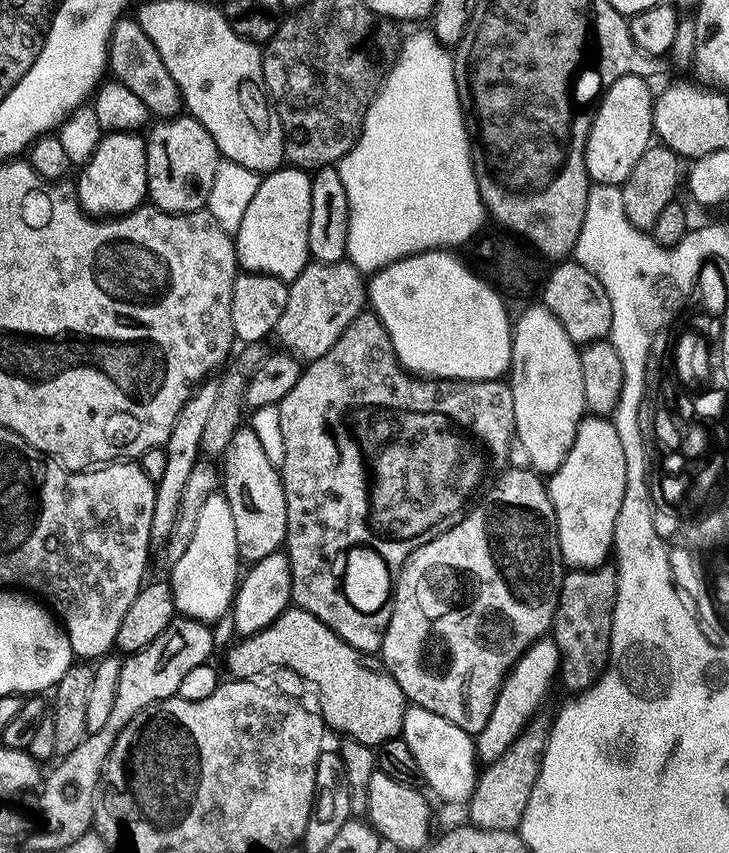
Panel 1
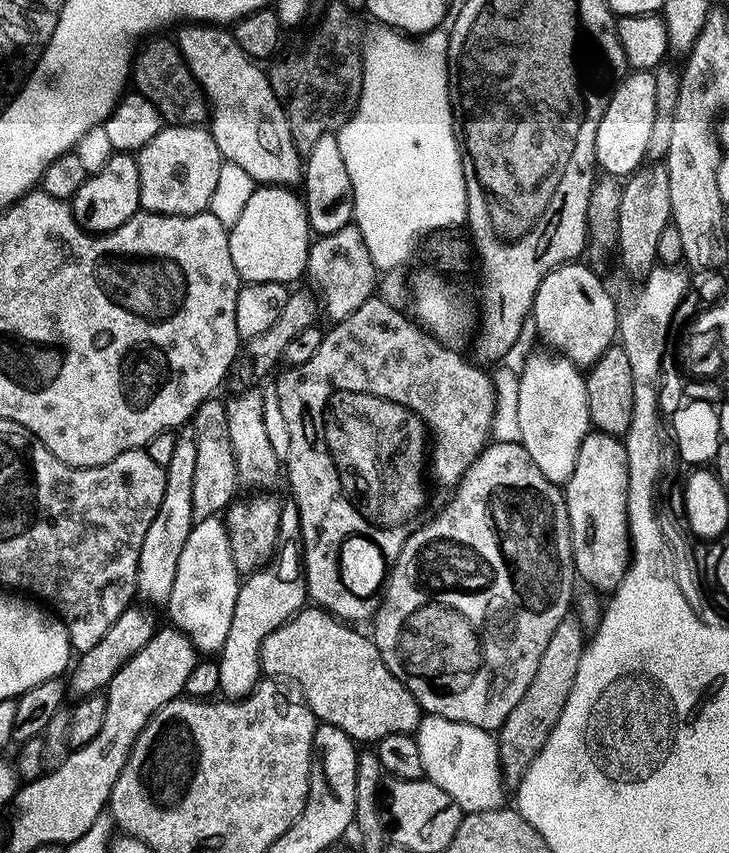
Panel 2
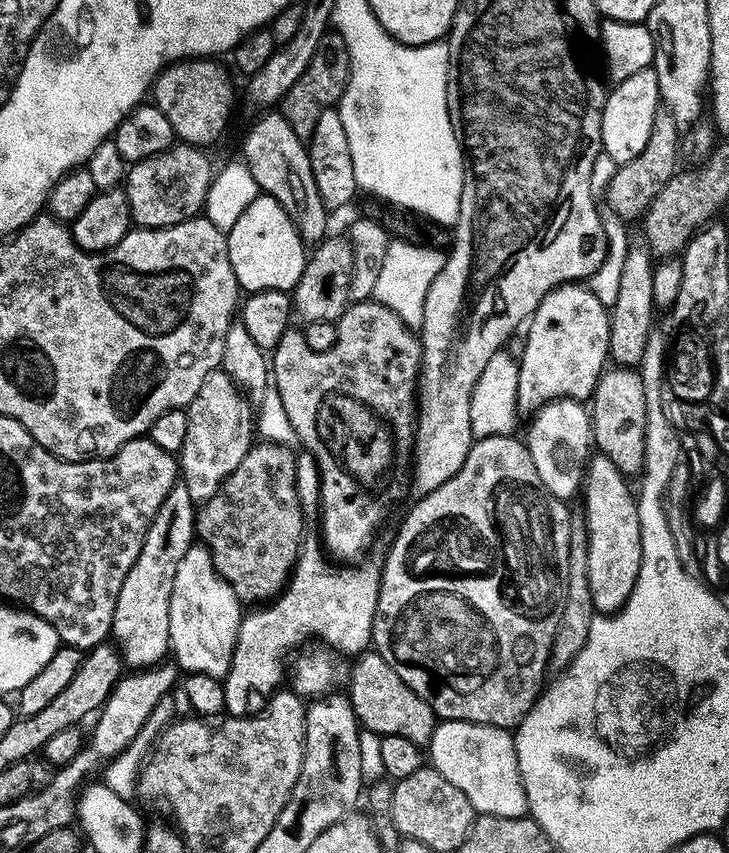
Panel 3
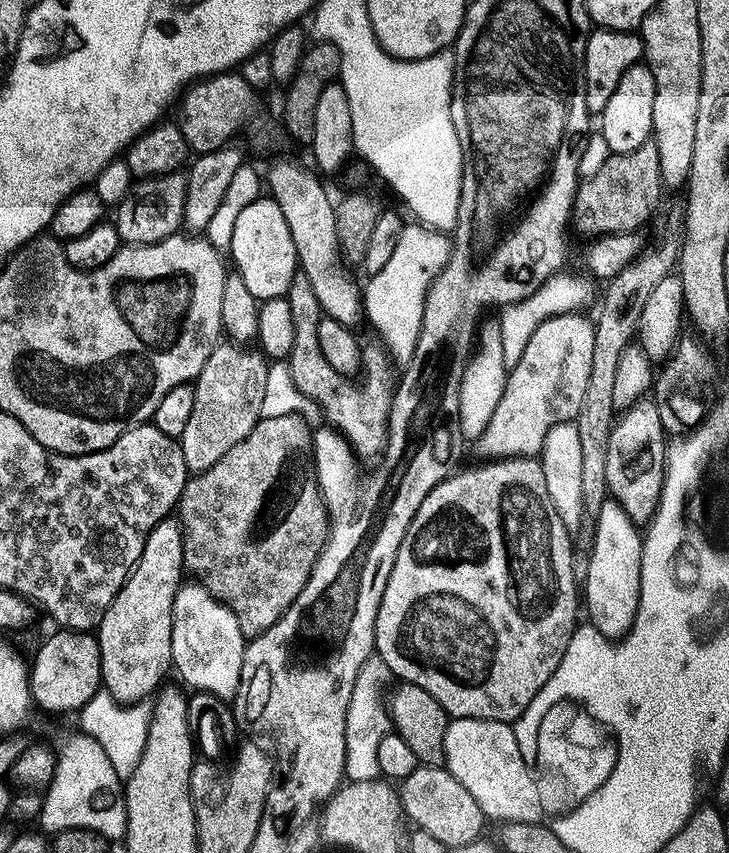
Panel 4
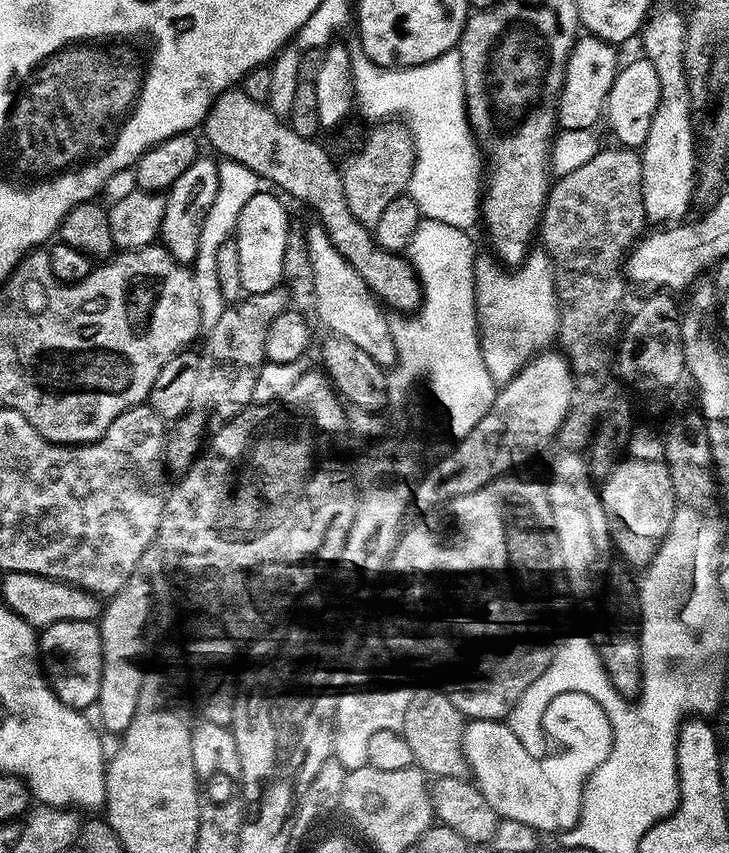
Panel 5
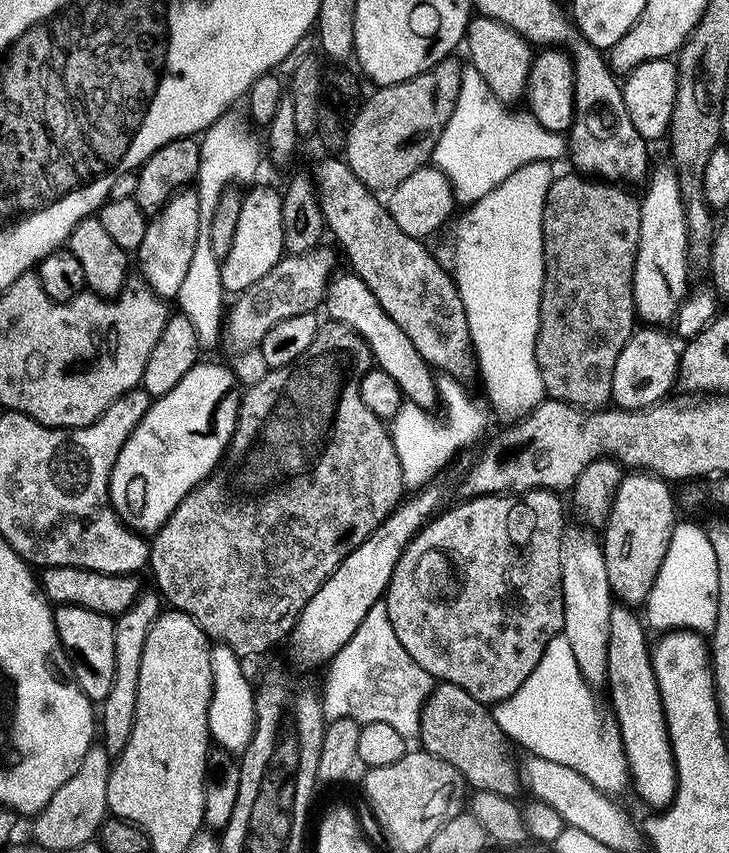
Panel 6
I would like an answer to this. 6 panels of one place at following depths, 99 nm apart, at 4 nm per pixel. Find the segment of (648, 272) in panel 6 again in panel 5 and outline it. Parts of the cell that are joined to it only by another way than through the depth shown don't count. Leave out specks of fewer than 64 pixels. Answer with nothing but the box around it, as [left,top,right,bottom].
[639,8,698,226]

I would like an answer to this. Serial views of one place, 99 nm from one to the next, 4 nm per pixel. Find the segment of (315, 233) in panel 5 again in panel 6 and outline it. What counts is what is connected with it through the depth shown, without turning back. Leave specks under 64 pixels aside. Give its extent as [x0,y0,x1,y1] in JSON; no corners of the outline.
[327,274,438,410]

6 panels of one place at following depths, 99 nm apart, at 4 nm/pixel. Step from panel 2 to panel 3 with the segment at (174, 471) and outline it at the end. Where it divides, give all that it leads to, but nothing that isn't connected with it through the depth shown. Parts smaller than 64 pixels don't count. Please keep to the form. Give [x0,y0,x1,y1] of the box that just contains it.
[111,482,197,670]

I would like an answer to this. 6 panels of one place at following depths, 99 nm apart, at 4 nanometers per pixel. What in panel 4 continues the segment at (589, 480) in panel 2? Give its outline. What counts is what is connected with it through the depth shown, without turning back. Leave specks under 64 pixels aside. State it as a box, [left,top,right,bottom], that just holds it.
[582,500,644,641]

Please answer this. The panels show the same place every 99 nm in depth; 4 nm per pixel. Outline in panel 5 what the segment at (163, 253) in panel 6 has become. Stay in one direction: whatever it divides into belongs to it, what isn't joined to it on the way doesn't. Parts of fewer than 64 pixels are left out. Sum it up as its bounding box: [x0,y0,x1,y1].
[159,155,219,265]

